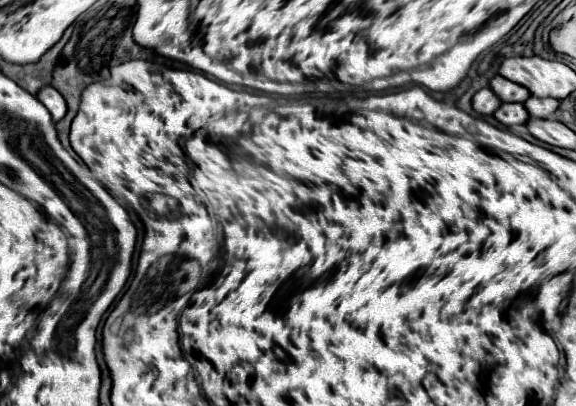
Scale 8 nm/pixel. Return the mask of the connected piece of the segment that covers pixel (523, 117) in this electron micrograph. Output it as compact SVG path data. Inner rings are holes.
M502 103L494 111L494 119L506 127L512 127L512 125L520 125L520 123L528 121L528 113L526 113L524 105L520 105L520 103Z

